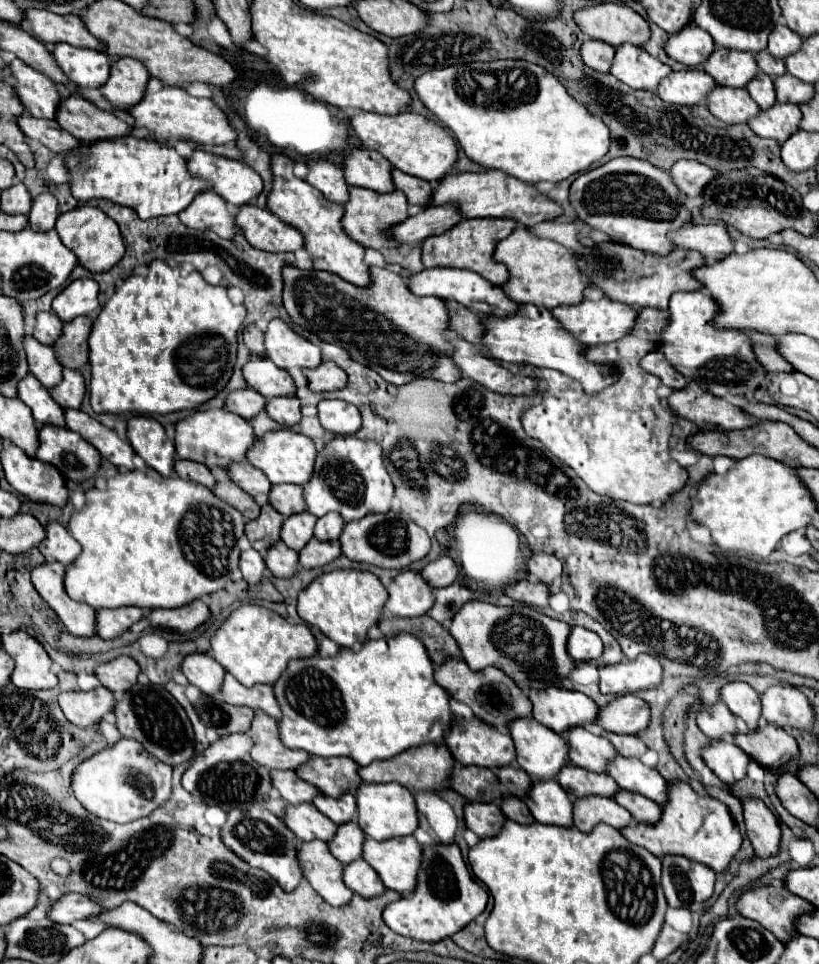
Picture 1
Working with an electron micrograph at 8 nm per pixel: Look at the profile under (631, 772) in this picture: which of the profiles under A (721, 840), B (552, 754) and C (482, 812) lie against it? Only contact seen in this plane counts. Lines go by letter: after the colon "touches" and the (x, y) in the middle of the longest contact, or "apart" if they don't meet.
A: touches (666, 793)
B: apart
C: apart

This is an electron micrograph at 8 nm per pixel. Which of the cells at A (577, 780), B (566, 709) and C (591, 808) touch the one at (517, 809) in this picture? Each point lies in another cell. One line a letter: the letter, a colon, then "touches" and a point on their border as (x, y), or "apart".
A: apart
B: apart
C: apart

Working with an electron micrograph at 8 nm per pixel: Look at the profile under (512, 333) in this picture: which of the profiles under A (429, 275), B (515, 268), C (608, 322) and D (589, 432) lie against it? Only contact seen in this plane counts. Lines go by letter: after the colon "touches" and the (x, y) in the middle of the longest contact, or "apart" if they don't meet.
A: touches (504, 316)
B: touches (536, 305)
C: touches (567, 330)
D: touches (578, 380)

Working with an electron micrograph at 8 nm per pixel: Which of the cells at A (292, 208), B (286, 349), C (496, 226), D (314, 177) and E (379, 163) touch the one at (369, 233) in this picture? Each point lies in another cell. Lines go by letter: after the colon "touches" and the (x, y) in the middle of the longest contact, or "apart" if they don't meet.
A: touches (346, 232)
B: apart
C: touches (421, 256)
D: touches (349, 196)
E: touches (372, 190)

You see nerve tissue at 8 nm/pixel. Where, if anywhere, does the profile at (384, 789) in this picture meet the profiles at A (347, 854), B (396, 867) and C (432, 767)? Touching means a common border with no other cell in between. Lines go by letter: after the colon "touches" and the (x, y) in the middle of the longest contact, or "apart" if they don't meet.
A: touches (360, 828)
B: touches (388, 838)
C: touches (390, 782)

